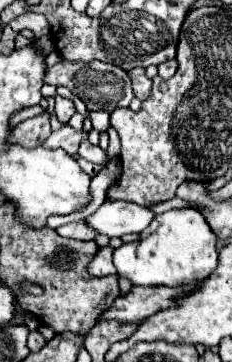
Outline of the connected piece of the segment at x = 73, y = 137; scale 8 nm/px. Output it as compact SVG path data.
M65 126L57 132L51 132L51 136L45 140L45 148L63 148L67 154L75 156L79 150L79 144L87 138L89 134L85 130L73 130L71 126Z

